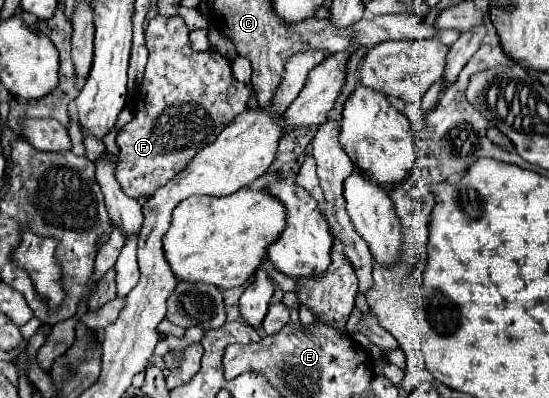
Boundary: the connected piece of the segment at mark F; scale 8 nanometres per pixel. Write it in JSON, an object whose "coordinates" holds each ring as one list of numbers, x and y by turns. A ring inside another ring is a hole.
{"coordinates":[[155,16,153,20,149,20,145,30,145,42,149,50,149,60,145,68,145,78,135,98,135,118,117,136,121,152,115,178,119,180,123,192,131,198,151,198,157,188,165,186,173,176,177,176,201,148,213,144,213,140,227,126,227,122,233,120,233,116,241,114,247,108,247,100,251,94,251,88,247,84,241,84,233,78,231,62,225,56,221,56,213,48,205,52,195,52,191,48,189,30,179,16]]}

